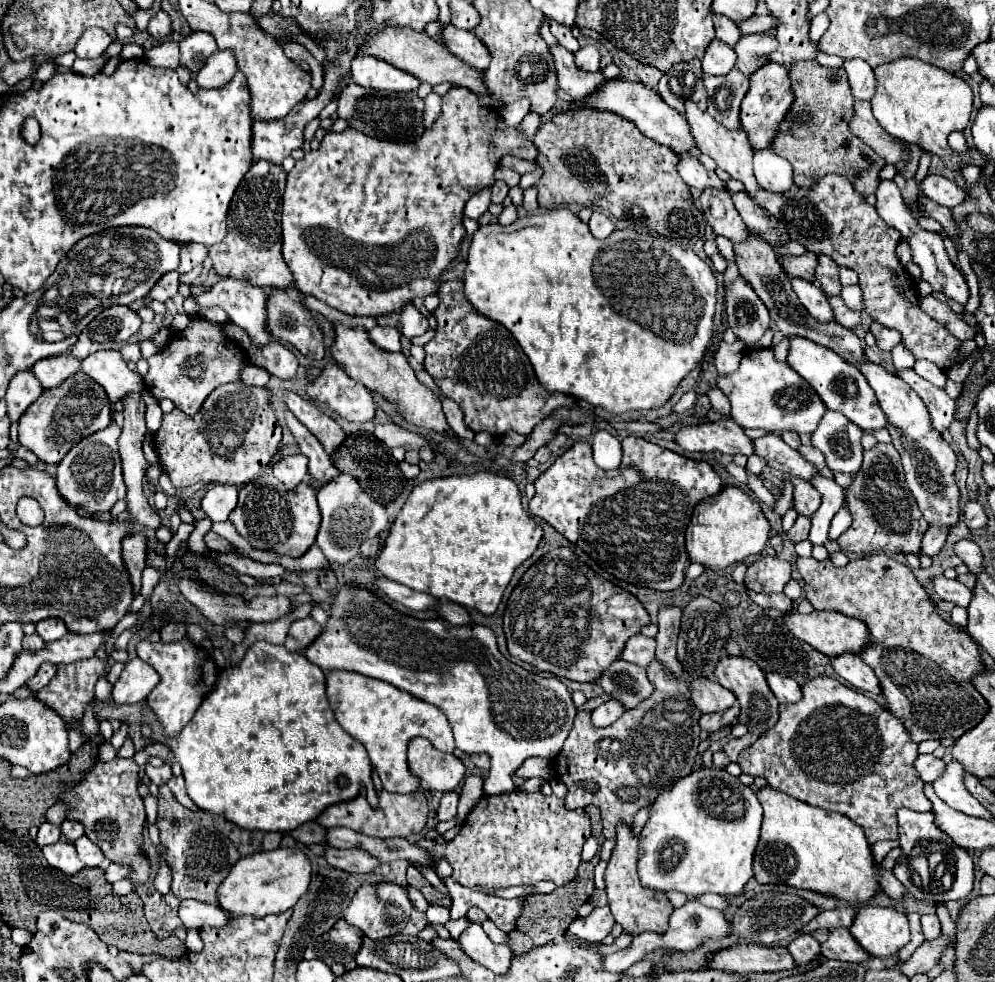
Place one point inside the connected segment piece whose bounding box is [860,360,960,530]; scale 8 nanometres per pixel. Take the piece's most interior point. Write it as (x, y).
(928, 461)

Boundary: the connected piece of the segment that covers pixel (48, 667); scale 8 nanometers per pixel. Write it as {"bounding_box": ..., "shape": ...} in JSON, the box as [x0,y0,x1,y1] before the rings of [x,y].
{"bounding_box":[26,662,56,692],"shape":[[[44,662],[40,668],[38,668],[38,672],[36,672],[36,676],[32,676],[28,682],[26,682],[26,686],[30,688],[30,690],[34,690],[34,692],[38,692],[40,688],[44,688],[54,676],[56,676],[56,666],[54,664],[48,664],[48,662]]]}

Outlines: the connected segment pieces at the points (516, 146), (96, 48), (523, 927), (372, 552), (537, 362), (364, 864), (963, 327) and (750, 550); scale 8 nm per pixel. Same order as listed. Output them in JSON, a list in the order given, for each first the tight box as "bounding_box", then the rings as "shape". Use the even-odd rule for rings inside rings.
[{"bounding_box":[282,86,536,316],"shape":[[[452,86],[446,96],[444,96],[444,110],[436,118],[436,122],[422,134],[420,140],[416,142],[384,142],[376,138],[368,138],[366,134],[360,134],[360,130],[346,128],[344,132],[328,132],[318,150],[306,152],[302,160],[296,162],[294,170],[288,174],[286,182],[286,192],[284,192],[284,206],[282,206],[282,256],[284,262],[288,264],[294,284],[300,286],[300,292],[310,294],[328,306],[346,312],[346,314],[356,314],[356,316],[378,316],[378,314],[388,314],[392,310],[402,310],[404,304],[408,304],[414,298],[424,298],[428,294],[438,292],[440,286],[440,274],[442,270],[450,264],[450,260],[456,258],[458,246],[466,234],[462,226],[462,216],[464,216],[464,204],[472,194],[482,190],[488,184],[494,184],[494,170],[500,164],[500,158],[504,154],[516,154],[520,158],[536,160],[536,146],[532,142],[526,142],[516,128],[508,128],[500,116],[494,114],[494,110],[488,110],[478,104],[476,94],[468,88],[462,86]]]},{"bounding_box":[74,28,112,58],"shape":[[[92,28],[80,38],[80,42],[74,48],[74,54],[76,58],[96,58],[104,54],[110,44],[112,44],[112,38],[104,30]]]},{"bounding_box":[516,882,594,946],"shape":[[[574,882],[574,884],[568,886],[568,890],[566,888],[556,888],[550,894],[534,894],[534,896],[528,896],[524,900],[520,918],[516,922],[516,930],[528,934],[532,938],[534,946],[544,946],[548,942],[554,942],[554,940],[562,938],[564,932],[566,932],[566,928],[572,924],[572,920],[578,918],[578,908],[584,902],[590,900],[592,888],[594,888],[594,884]]]},{"bounding_box":[360,538,380,558],"shape":[[[370,538],[366,540],[362,546],[360,546],[360,552],[364,556],[370,556],[370,558],[376,558],[380,554],[380,538]]]},{"bounding_box":[464,208,716,412],"shape":[[[556,208],[548,214],[534,214],[518,218],[508,226],[496,226],[489,230],[488,225],[480,226],[470,242],[470,252],[466,260],[466,272],[464,272],[464,292],[470,302],[470,306],[484,314],[486,318],[492,318],[494,322],[502,322],[504,328],[516,338],[524,354],[534,366],[536,378],[548,392],[562,392],[576,400],[586,400],[592,406],[602,406],[608,412],[628,412],[628,410],[650,410],[664,406],[670,396],[676,392],[680,380],[694,370],[714,332],[714,308],[716,308],[716,278],[712,268],[696,256],[692,250],[684,250],[680,246],[670,244],[668,240],[660,238],[658,234],[650,232],[636,232],[636,230],[614,230],[608,238],[598,240],[590,234],[588,224],[584,224],[572,210],[568,208]]]},{"bounding_box":[326,848,380,874],"shape":[[[326,848],[326,860],[330,866],[344,870],[348,874],[368,874],[380,866],[380,862],[370,856],[366,850],[350,848],[350,850],[336,850]]]},{"bounding_box":[920,294,974,338],"shape":[[[932,294],[920,298],[920,308],[922,308],[928,316],[932,316],[932,318],[936,318],[940,324],[944,324],[946,328],[952,328],[952,334],[954,334],[954,336],[970,336],[970,338],[974,336],[974,330],[964,322],[964,318],[962,318],[960,314],[954,314],[946,302],[934,298]]]},{"bounding_box":[686,486,770,570],"shape":[[[724,486],[716,496],[706,498],[694,508],[686,528],[686,550],[692,562],[700,562],[712,570],[724,570],[730,564],[760,554],[768,540],[768,532],[770,524],[764,518],[760,504],[738,486]]]}]

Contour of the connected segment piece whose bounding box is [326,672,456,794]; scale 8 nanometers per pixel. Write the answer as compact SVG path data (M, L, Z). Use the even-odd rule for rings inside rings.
M330 672L330 676L326 674L326 694L338 724L364 744L386 792L408 794L418 788L418 782L406 764L406 746L410 738L424 736L432 742L432 746L446 752L454 752L456 748L452 728L448 726L448 718L440 708L388 682L366 678L356 672Z

